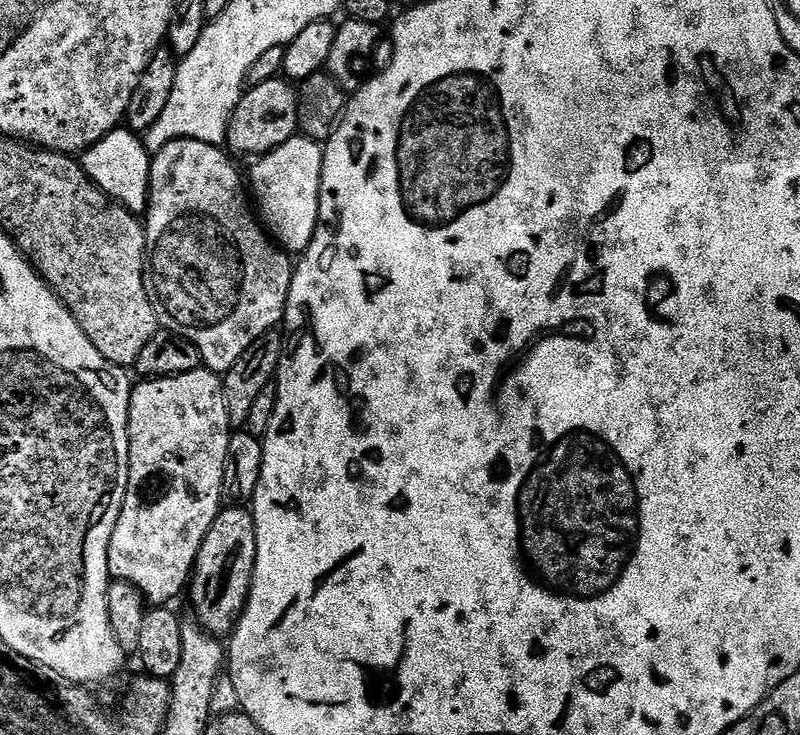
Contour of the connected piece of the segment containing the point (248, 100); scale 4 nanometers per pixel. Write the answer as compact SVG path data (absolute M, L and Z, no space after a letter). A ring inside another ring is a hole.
M287 79L262 82L262 86L248 88L228 124L227 147L240 156L259 158L273 152L297 135L300 126L300 98L297 89Z

